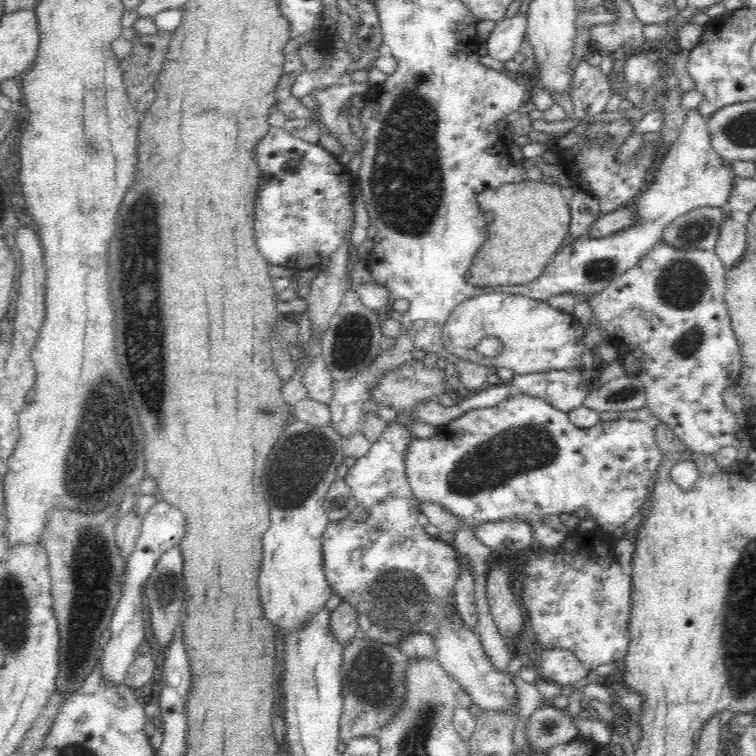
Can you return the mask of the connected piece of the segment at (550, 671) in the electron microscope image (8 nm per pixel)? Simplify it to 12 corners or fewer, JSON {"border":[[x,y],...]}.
{"border":[[570,651],[541,654],[538,676],[571,686],[589,670]]}

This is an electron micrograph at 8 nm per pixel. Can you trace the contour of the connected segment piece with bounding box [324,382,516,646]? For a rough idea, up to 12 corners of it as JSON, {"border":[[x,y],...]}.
{"border":[[516,390],[402,409],[344,477],[328,524],[330,588],[397,646],[454,603],[457,551],[416,520],[408,422],[446,427]]}

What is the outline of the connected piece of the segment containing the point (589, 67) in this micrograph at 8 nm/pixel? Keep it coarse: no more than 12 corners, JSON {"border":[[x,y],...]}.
{"border":[[582,56],[571,92],[575,117],[600,114],[614,93],[597,58]]}

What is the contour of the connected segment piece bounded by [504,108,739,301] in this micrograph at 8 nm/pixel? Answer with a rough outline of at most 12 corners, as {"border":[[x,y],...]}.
{"border":[[686,111],[636,226],[566,241],[516,295],[602,292],[638,265],[671,220],[726,205],[738,178]]}

